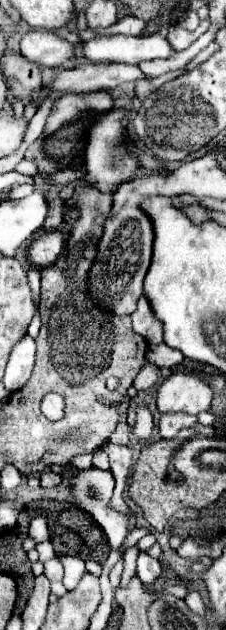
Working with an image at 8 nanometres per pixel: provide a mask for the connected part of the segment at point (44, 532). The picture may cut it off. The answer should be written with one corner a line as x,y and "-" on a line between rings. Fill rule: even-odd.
36,514
30,520
30,536
38,542
48,540
48,524
46,524
46,514

